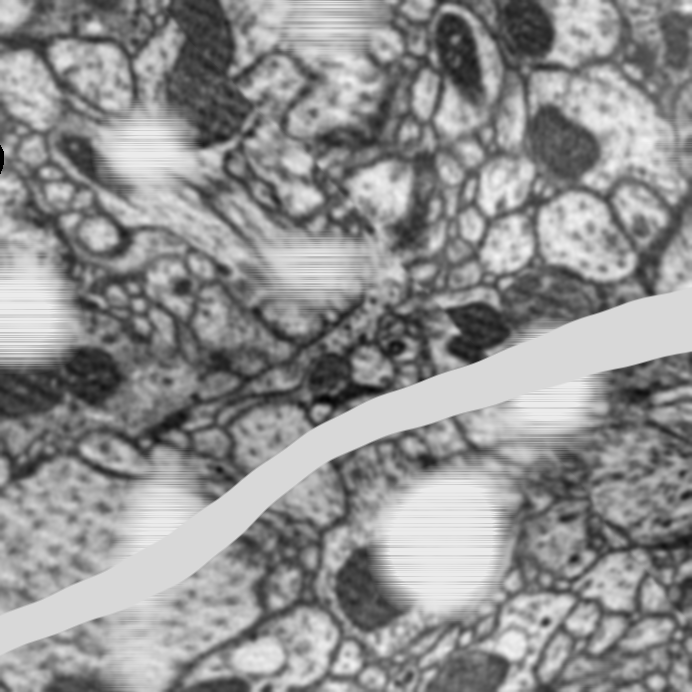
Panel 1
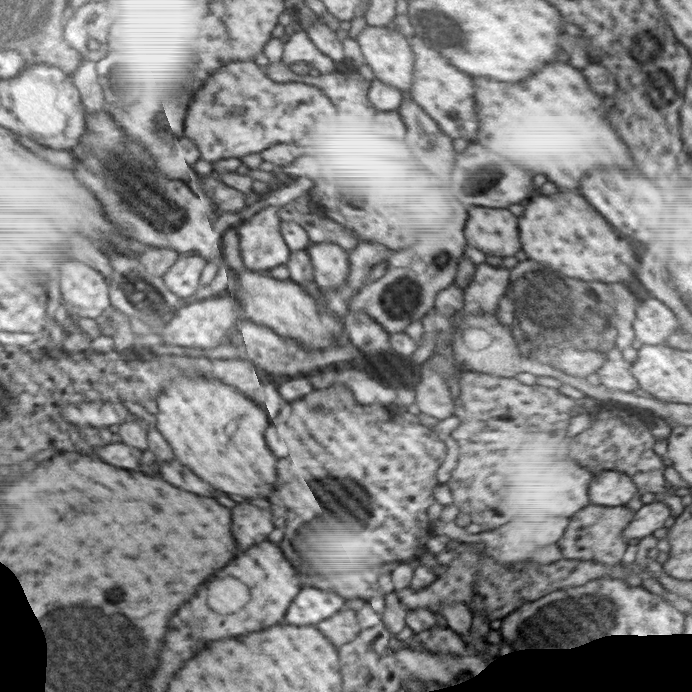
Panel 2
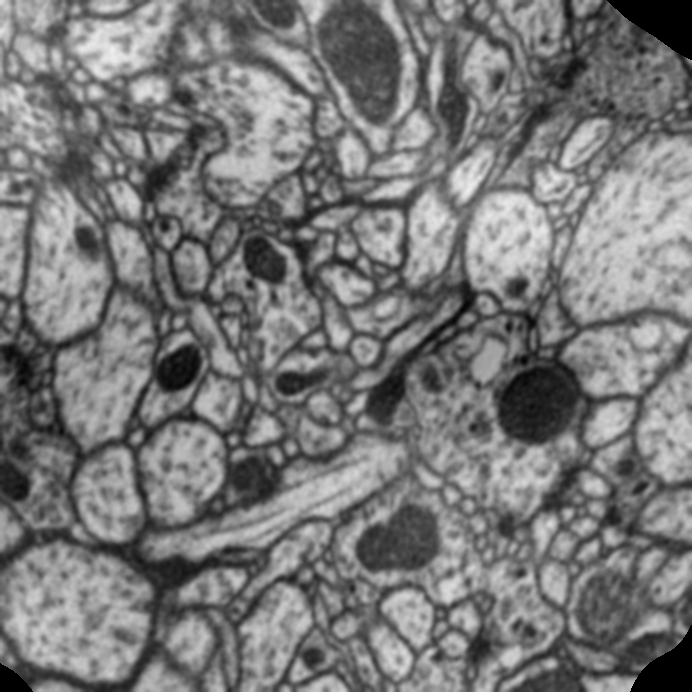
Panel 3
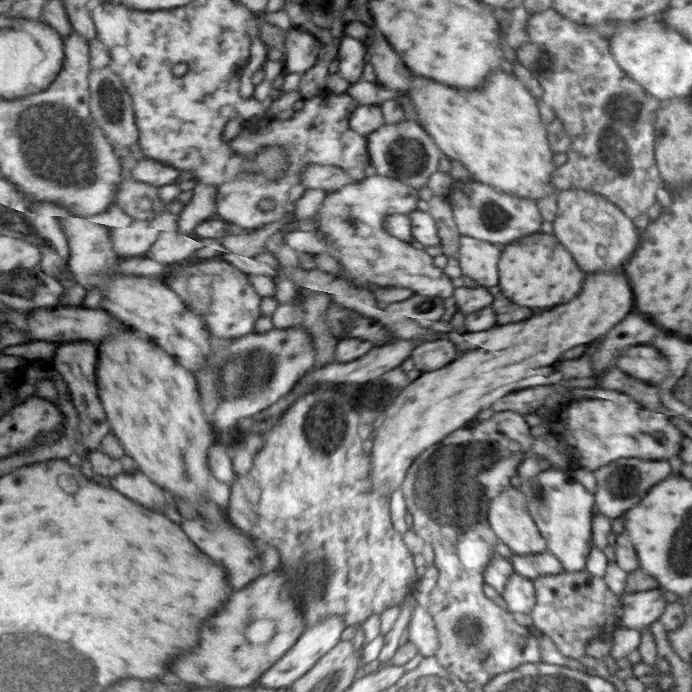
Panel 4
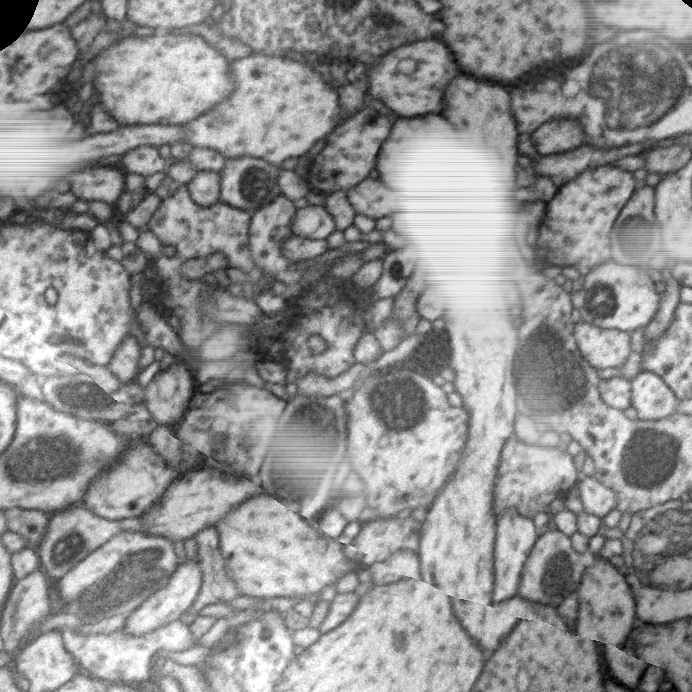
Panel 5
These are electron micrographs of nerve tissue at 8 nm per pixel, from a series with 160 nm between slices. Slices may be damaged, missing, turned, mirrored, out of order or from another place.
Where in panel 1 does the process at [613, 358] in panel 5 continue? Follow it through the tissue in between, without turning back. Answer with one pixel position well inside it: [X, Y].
[615, 579]

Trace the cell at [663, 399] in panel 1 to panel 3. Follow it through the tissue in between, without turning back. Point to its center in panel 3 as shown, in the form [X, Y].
[270, 637]

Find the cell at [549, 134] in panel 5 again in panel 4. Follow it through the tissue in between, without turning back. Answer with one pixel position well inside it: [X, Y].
[644, 363]

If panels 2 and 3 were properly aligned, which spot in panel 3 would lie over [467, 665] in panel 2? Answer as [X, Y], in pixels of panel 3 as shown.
[594, 642]

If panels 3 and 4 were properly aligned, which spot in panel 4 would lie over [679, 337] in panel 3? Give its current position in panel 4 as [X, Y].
[158, 682]

